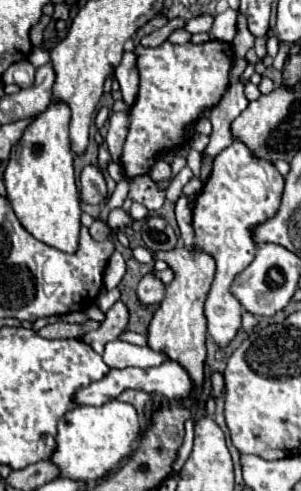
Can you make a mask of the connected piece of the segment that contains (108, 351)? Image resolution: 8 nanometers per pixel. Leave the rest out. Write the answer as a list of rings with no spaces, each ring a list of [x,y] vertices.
[[[111,341],[105,345],[105,353],[103,353],[103,361],[109,367],[141,367],[141,369],[149,369],[149,367],[157,367],[163,361],[167,361],[169,357],[163,351],[153,351],[151,347],[137,347],[125,341]]]

